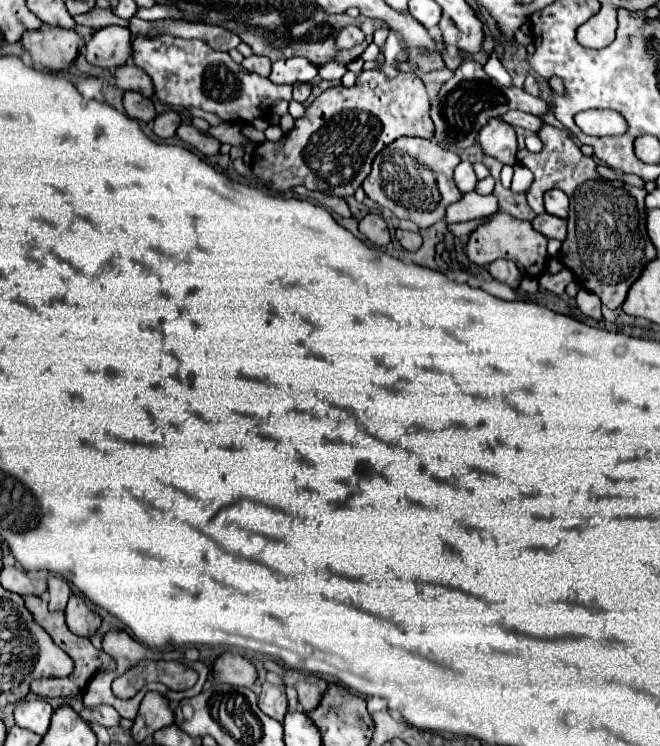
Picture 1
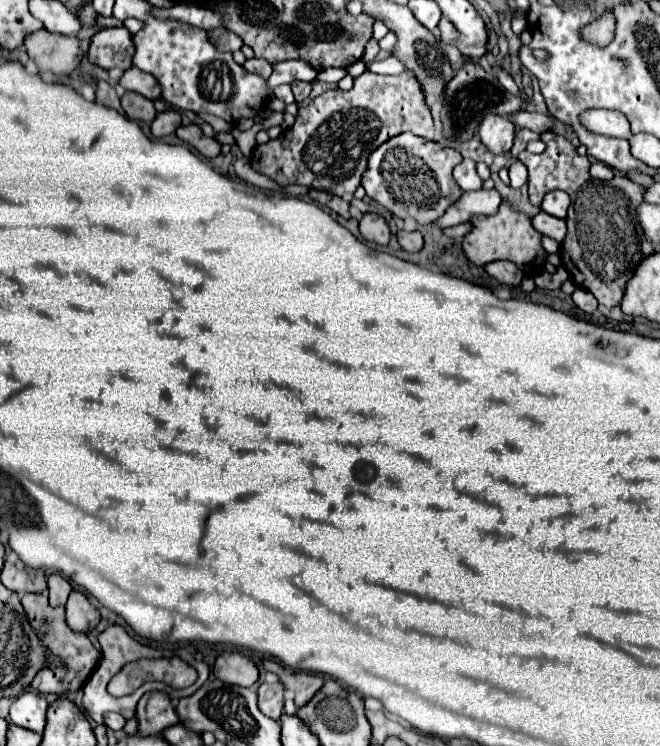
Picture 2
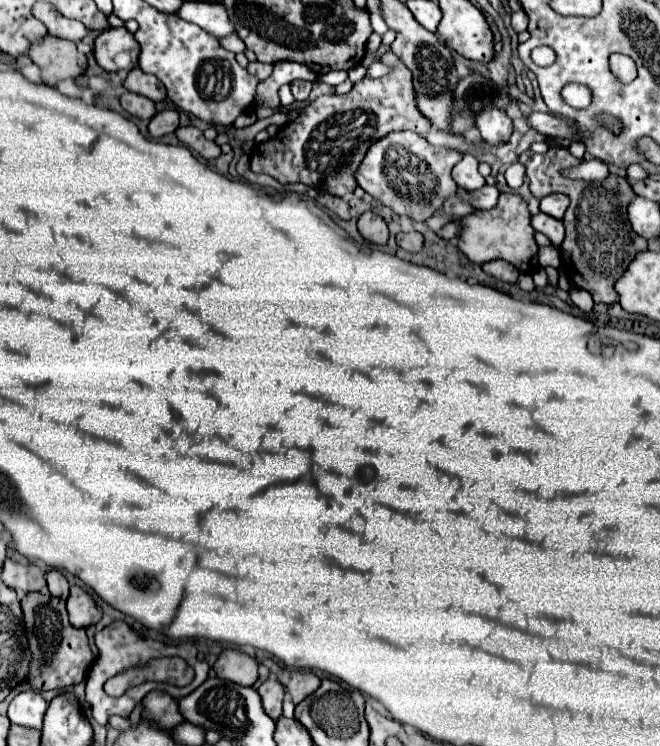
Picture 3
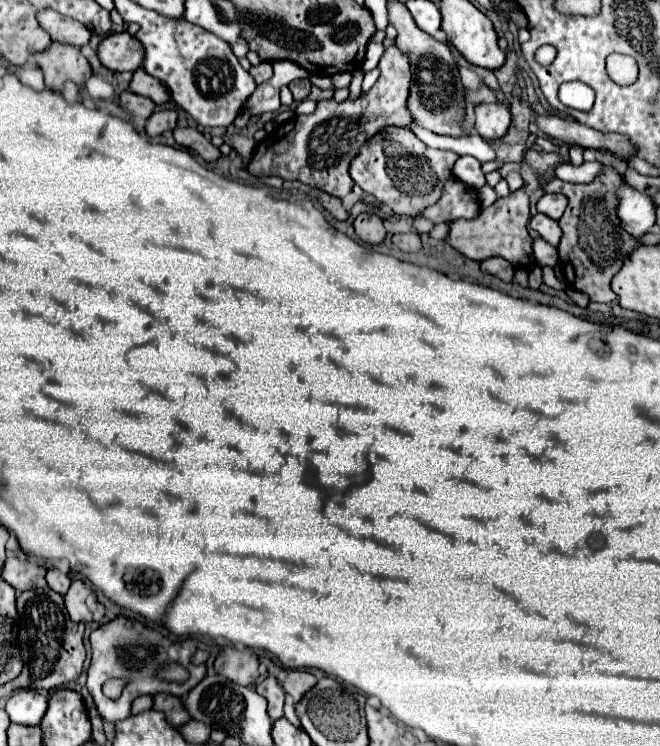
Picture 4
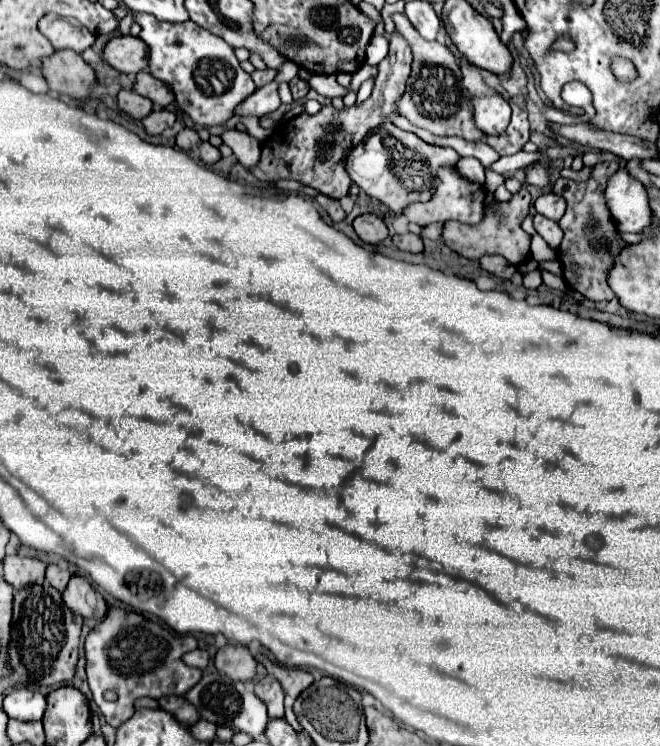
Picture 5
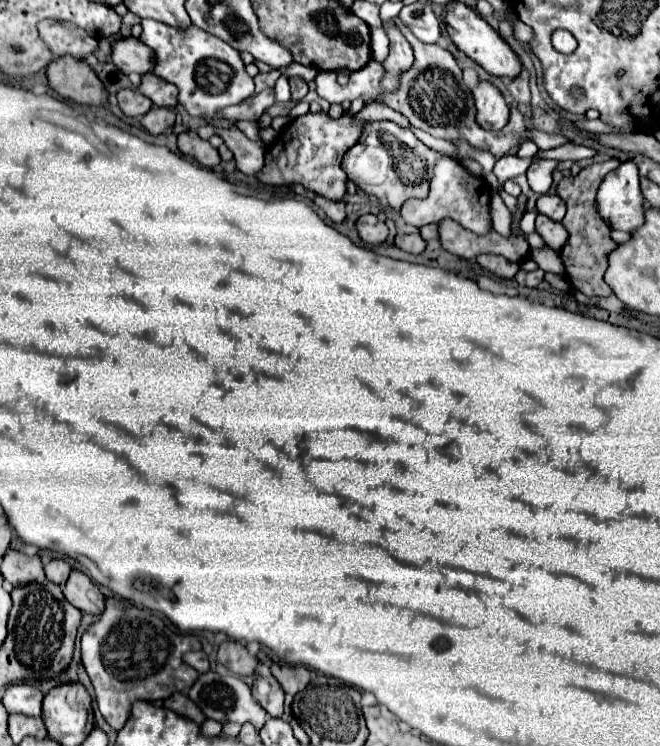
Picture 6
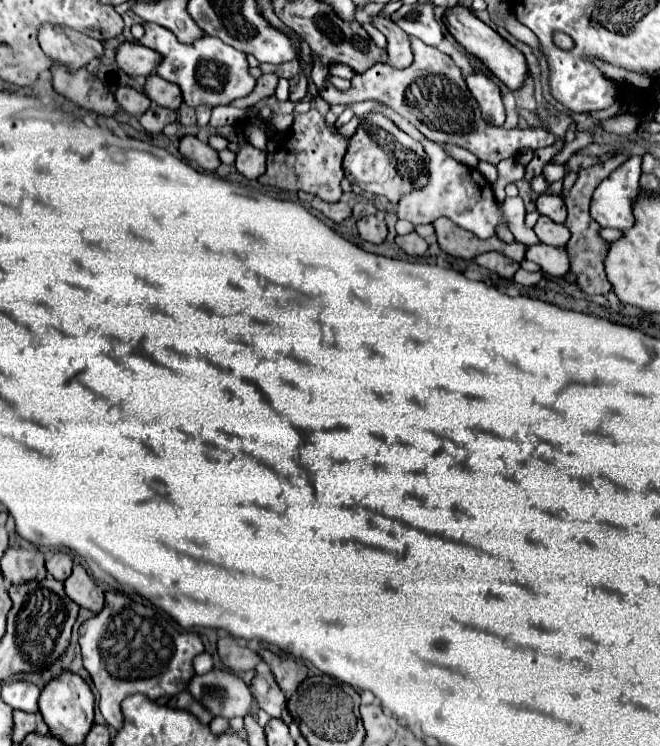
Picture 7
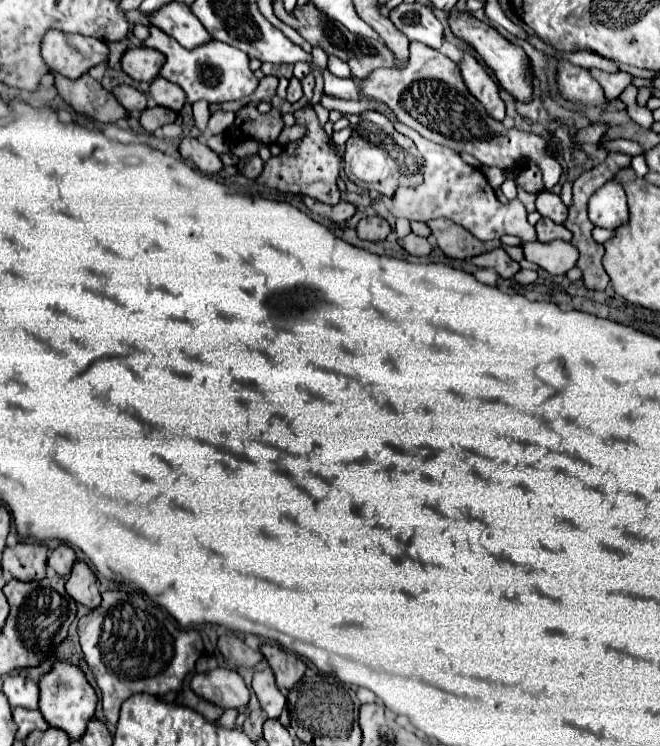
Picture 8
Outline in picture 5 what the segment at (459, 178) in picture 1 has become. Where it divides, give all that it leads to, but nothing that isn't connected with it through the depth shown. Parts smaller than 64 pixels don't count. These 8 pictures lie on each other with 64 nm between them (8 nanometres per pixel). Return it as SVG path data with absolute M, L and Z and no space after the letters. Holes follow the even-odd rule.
M460 158L456 162L456 172L476 184L484 184L484 166L476 158Z

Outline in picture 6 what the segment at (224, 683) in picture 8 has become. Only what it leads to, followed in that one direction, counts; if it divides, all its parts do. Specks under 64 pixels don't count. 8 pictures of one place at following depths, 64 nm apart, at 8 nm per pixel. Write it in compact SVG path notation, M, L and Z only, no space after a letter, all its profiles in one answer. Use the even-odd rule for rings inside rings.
M206 672L206 674L200 674L196 684L188 690L188 698L204 712L206 718L210 720L218 720L218 722L236 722L236 724L246 724L250 722L256 730L260 730L266 722L266 710L254 700L252 692L250 692L250 686L238 678L238 676L232 676L232 674L218 674L218 672Z

